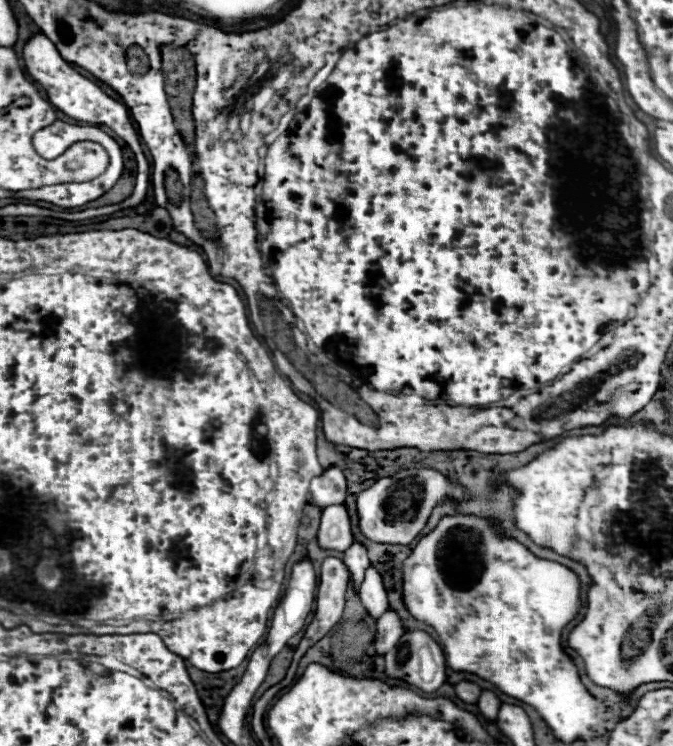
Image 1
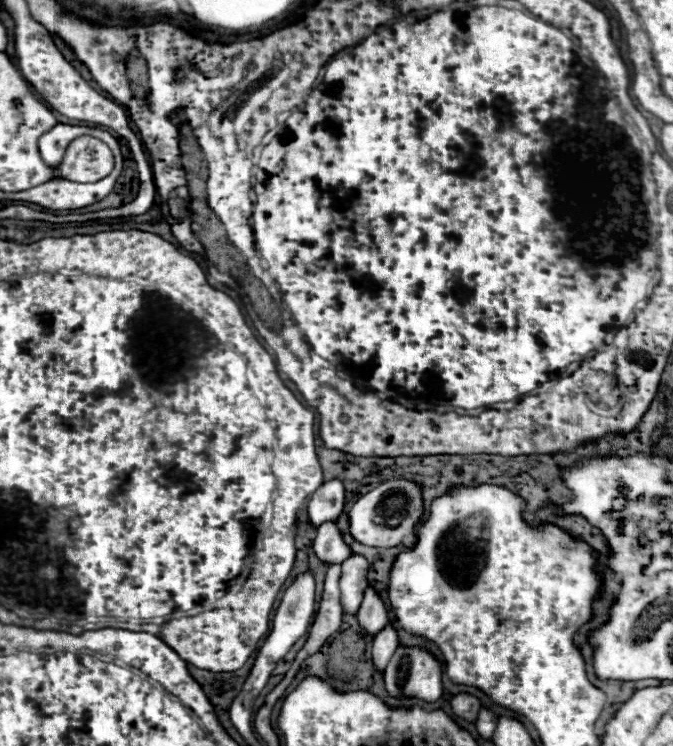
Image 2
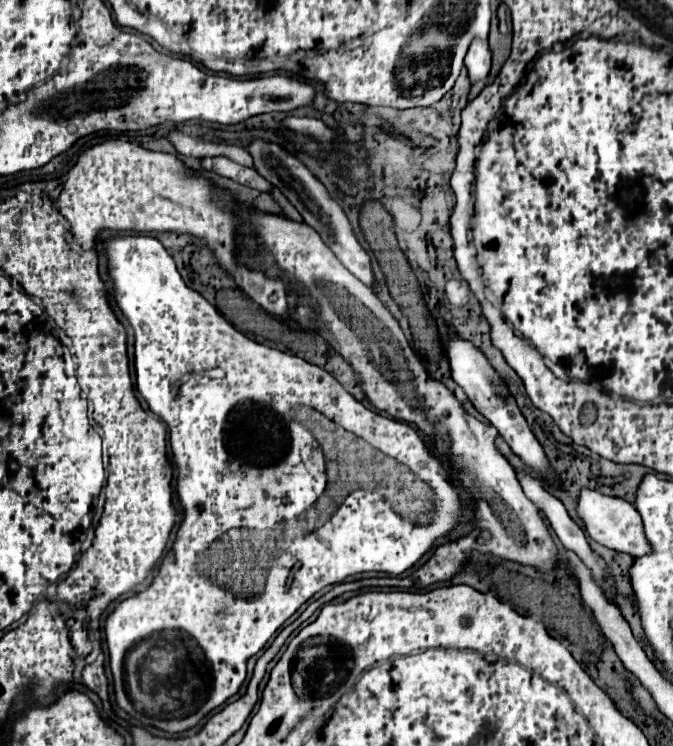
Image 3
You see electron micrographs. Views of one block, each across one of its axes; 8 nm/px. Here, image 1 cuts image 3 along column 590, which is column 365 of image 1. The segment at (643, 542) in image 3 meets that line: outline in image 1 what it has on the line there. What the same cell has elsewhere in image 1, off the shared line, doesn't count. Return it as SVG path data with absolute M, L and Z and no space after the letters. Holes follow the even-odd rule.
M402 470L396 476L382 478L378 484L360 492L356 498L358 512L358 528L364 538L380 542L380 544L412 544L412 540L420 534L432 508L446 496L462 498L464 492L458 484L448 482L436 470Z

